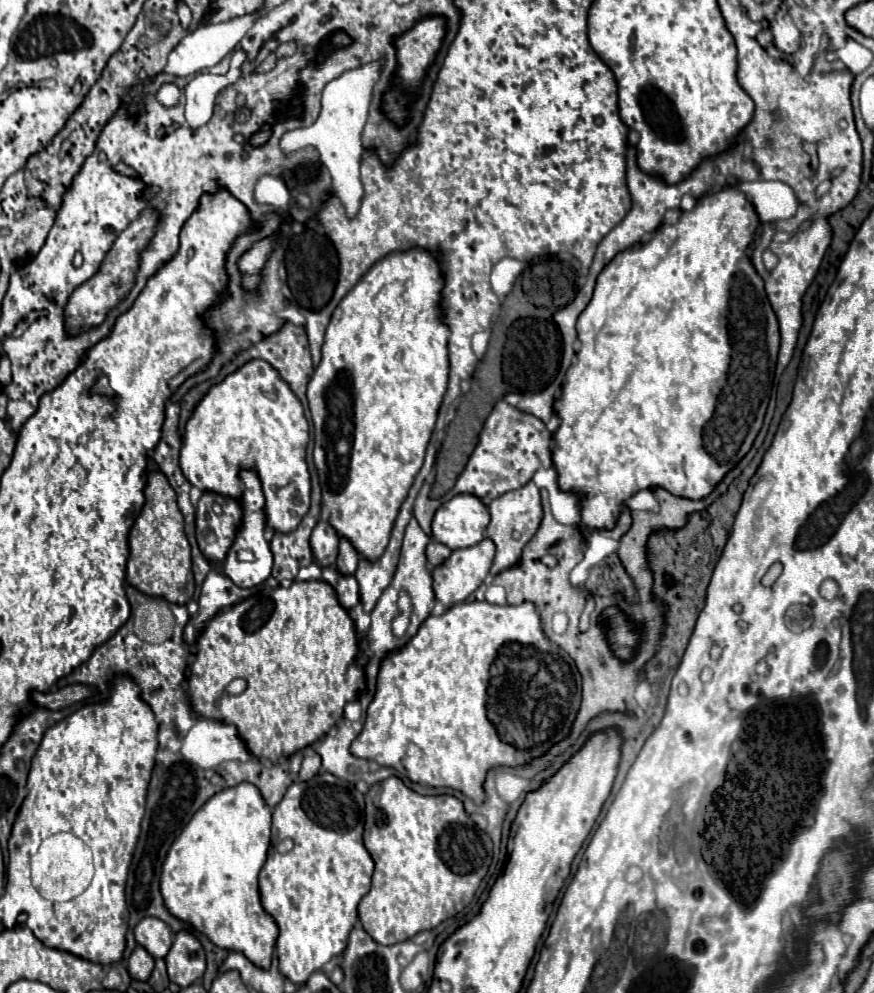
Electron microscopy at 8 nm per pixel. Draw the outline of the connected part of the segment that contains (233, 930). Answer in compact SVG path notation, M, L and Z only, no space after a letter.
M251 783L215 793L183 827L179 839L169 847L161 871L161 895L167 911L177 919L189 923L193 929L205 933L217 947L225 951L239 951L257 967L269 967L277 939L275 921L263 911L259 897L257 875L265 863L271 839L271 807L263 801L259 789Z

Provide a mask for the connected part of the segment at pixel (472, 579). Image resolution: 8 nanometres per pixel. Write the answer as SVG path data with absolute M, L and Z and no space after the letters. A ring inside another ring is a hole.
M483 539L473 547L453 551L451 557L439 567L441 571L433 571L437 601L441 601L445 607L465 601L487 577L493 557L495 543L491 539Z

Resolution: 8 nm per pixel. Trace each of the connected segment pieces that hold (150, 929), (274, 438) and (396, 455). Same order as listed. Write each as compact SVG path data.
M141 919L135 927L135 939L157 959L167 955L173 943L173 933L161 919Z
M255 359L223 383L213 385L195 407L182 438L181 471L201 493L219 491L219 495L231 495L237 501L243 497L239 471L255 471L265 495L267 527L277 533L291 533L309 511L307 443L309 423L299 399L267 361Z
M409 249L409 251L395 251L389 253L385 259L377 261L365 277L343 297L343 301L337 305L333 319L327 327L327 345L323 343L323 357L319 367L315 369L315 377L311 377L311 383L307 385L307 401L313 417L313 427L315 427L315 451L313 451L313 461L315 469L319 475L319 485L321 485L321 505L329 511L329 523L335 529L335 533L343 539L347 539L355 551L367 561L377 561L379 555L383 555L389 535L393 529L393 523L397 519L399 507L403 499L409 493L409 487L413 485L415 475L419 473L425 457L427 443L431 439L437 413L441 407L443 393L447 389L447 379L449 379L449 357L447 357L447 339L449 339L449 327L443 323L443 311L439 307L441 299L441 289L443 289L443 275L439 269L439 263L433 255L429 255L423 249Z

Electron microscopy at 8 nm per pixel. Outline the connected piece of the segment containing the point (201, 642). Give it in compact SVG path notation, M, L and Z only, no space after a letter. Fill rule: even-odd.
M293 581L287 589L283 587L275 587L263 593L257 593L249 599L243 599L241 603L235 603L235 607L227 607L225 611L221 611L219 615L215 615L215 619L207 621L207 627L203 627L203 631L199 633L197 639L197 653L195 653L195 661L189 665L189 675L187 675L187 683L189 683L189 703L191 709L207 719L221 719L223 723L231 723L237 727L239 737L247 743L249 751L253 753L253 757L265 757L271 763L277 763L279 757L291 757L297 751L303 751L305 747L309 747L311 743L319 741L333 725L337 725L343 719L343 707L347 701L357 699L359 691L365 689L365 673L361 667L355 665L359 655L359 643L357 643L357 635L355 635L355 625L349 617L349 611L345 611L339 601L337 595L333 591L333 587L325 581L303 581L297 583ZM233 679L245 679L247 681L247 689L241 695L225 695L225 687L233 681Z

